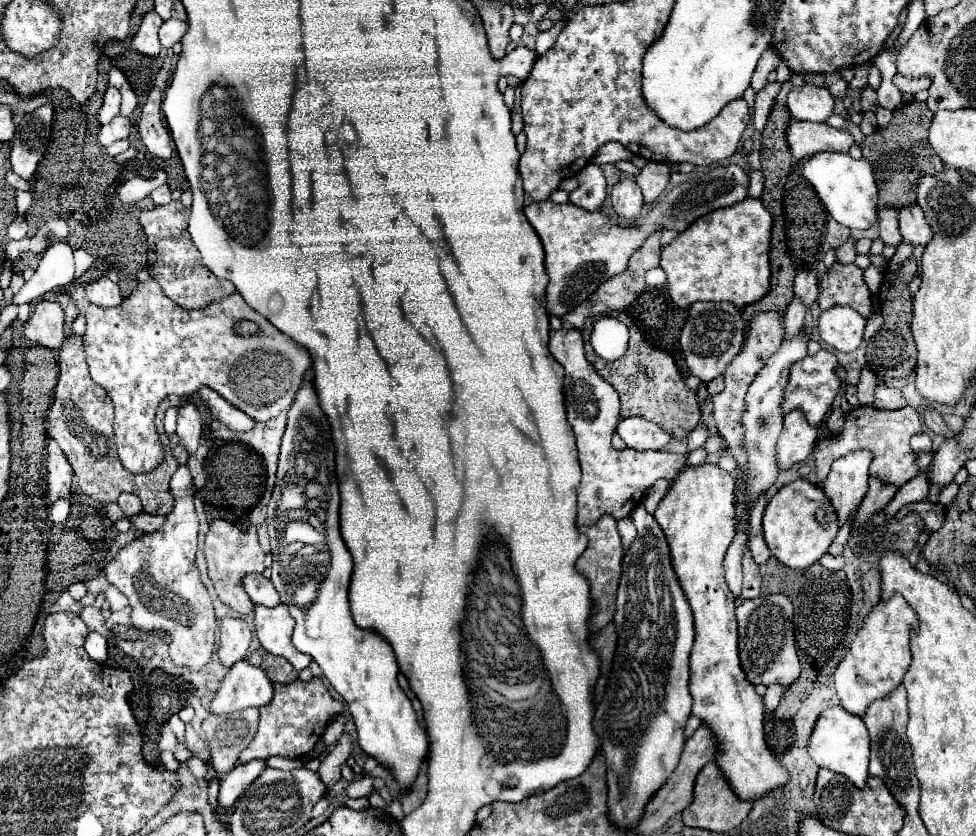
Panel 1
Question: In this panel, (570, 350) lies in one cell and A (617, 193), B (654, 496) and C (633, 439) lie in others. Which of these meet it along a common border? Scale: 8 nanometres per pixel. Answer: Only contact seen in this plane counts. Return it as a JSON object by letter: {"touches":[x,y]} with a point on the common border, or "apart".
{"A":"apart","B":{"touches":[653,484]},"C":{"touches":[644,450]}}

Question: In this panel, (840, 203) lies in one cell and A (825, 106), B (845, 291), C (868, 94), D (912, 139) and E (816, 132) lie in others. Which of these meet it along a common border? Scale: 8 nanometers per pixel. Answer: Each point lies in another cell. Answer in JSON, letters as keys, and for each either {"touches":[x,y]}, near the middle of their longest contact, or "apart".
{"A":"apart","B":"apart","C":"apart","D":{"touches":[874,180]},"E":{"touches":[826,150]}}

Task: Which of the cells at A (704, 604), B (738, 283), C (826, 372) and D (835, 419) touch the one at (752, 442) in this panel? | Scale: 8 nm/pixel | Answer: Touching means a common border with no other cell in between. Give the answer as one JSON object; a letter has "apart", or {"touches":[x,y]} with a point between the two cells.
{"A":{"touches":[733,483]},"B":"apart","C":{"touches":[788,383]},"D":"apart"}

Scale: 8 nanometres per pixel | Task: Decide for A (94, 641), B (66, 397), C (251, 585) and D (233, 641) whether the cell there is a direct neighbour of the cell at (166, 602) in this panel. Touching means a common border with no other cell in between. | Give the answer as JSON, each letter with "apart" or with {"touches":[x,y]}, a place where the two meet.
{"A":"apart","B":{"touches":[171,490]},"C":"apart","D":{"touches":[216,635]}}

